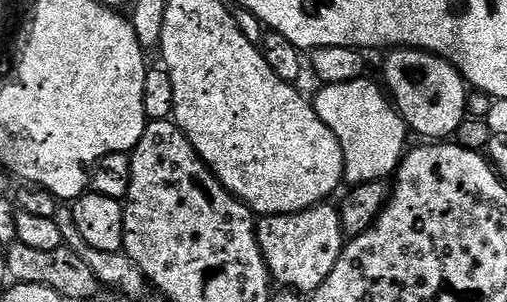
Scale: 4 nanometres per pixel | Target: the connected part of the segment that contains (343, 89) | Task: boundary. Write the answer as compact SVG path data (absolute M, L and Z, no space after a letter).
M368 80L320 85L316 97L311 98L318 119L322 119L322 123L334 131L334 139L338 139L342 147L344 181L349 186L391 178L400 168L409 144L410 130L395 104L381 86L380 90L374 82Z

